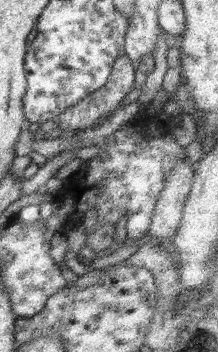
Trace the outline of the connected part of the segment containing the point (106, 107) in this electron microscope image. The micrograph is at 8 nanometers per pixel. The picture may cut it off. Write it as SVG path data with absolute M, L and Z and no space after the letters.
M126 54L120 55L113 64L106 85L59 114L54 119L56 123L54 132L58 133L60 128L63 131L89 130L89 127L100 118L112 115L119 108L119 104L124 102L124 98L135 89L135 72L131 58Z

